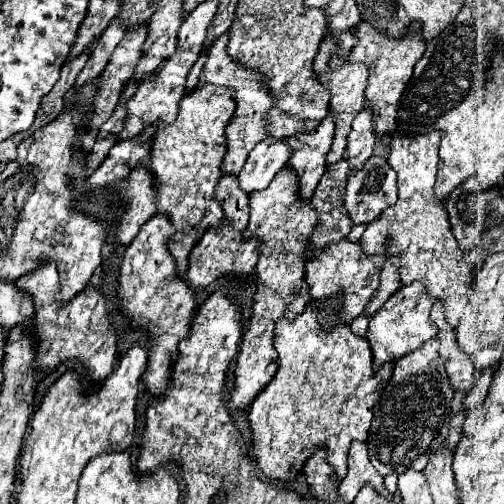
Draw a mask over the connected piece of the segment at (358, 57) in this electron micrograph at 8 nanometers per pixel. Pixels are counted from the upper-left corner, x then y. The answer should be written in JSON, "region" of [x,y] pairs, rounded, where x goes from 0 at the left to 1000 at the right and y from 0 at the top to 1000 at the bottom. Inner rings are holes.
{"region":[[[714,46],[702,58],[710,85],[687,109],[687,121],[718,125],[730,137],[730,169],[722,181],[722,196],[726,196],[726,212],[738,216],[738,244],[742,244],[746,272],[778,264],[786,252],[786,212],[794,200],[794,185],[802,181],[806,165],[813,161],[813,153],[821,145],[821,129],[845,93],[845,85],[833,77],[829,58],[833,58],[833,50],[821,46],[813,54],[813,65],[802,77],[770,77],[762,65],[742,62],[742,54],[730,46]],[[738,141],[742,141],[742,153],[738,153]]]}

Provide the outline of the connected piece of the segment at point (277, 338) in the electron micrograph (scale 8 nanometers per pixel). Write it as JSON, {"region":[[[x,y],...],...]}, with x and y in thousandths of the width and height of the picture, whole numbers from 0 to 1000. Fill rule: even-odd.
{"region":[[[631,605],[607,609],[603,621],[595,621],[583,637],[552,633],[548,637],[548,661],[544,661],[544,692],[552,696],[552,740],[532,760],[532,768],[504,792],[496,804],[492,835],[496,835],[496,879],[500,879],[500,903],[516,927],[516,935],[544,958],[575,958],[587,950],[587,942],[603,931],[607,915],[631,895],[651,895],[651,923],[667,938],[667,958],[675,958],[687,942],[687,907],[698,875],[726,875],[730,847],[738,835],[738,812],[746,796],[754,792],[754,776],[762,772],[762,760],[770,756],[770,744],[778,744],[778,720],[766,720],[766,728],[754,728],[754,736],[738,736],[738,700],[726,673],[706,669],[694,657],[694,645],[667,641],[671,629],[647,621]],[[643,641],[651,641],[659,653],[647,657]]]}

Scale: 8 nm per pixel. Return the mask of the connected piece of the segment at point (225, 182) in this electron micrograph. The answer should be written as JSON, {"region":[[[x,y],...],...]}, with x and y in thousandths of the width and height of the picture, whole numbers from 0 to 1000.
{"region":[[[440,351],[429,367],[429,399],[444,419],[444,438],[464,450],[464,458],[484,458],[492,446],[492,387],[468,371],[468,351]]]}

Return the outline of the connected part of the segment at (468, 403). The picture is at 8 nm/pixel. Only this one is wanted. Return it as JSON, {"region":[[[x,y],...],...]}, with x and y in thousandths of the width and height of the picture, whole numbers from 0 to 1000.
{"region":[[[964,736],[956,740],[956,748],[944,756],[940,772],[929,780],[925,796],[921,796],[921,812],[937,812],[937,808],[948,808],[952,800],[960,800],[964,792],[964,780],[968,780],[968,768],[972,768],[976,756],[976,736]]]}

